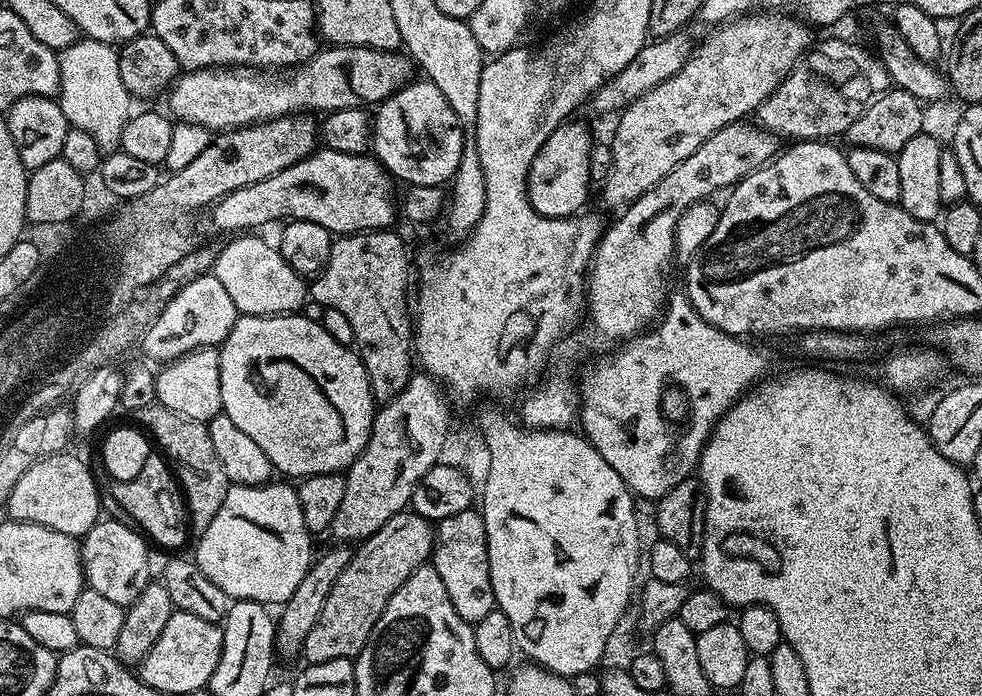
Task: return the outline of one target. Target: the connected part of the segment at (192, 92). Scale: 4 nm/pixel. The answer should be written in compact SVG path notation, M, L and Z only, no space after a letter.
M353 44L325 49L317 51L305 64L287 70L237 66L185 71L177 75L175 84L166 93L167 111L179 122L194 122L219 134L229 128L264 124L293 114L327 114L339 108L375 106L407 86L414 76L413 61L400 50L387 52Z

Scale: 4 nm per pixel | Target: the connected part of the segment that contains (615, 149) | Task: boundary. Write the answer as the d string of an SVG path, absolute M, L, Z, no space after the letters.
M769 10L725 20L723 24L713 27L709 31L712 33L701 44L699 41L692 48L678 74L654 86L619 113L616 137L612 140L612 169L604 184L604 200L610 207L619 209L637 200L646 190L662 182L662 178L666 178L678 162L690 158L690 154L694 154L694 150L698 150L710 134L722 130L727 124L751 117L760 103L774 94L776 87L792 73L797 60L807 53L813 43L808 33L809 25L803 19L790 15L780 10Z

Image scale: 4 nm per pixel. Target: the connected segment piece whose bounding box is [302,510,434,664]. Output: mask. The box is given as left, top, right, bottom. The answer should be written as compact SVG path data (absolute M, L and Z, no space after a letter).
M405 510L394 514L386 526L382 526L353 551L352 561L338 574L322 614L310 630L304 643L303 659L309 664L330 662L334 658L352 660L366 646L372 627L378 622L382 610L394 598L398 586L418 570L418 566L429 563L434 539L433 525L416 512Z

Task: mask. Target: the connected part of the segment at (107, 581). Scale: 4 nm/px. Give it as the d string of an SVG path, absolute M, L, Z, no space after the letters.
M104 518L96 523L82 537L80 560L84 564L87 587L98 590L98 594L110 598L110 602L127 606L135 602L142 590L146 590L153 576L152 564L148 561L149 541L131 523L120 520Z

